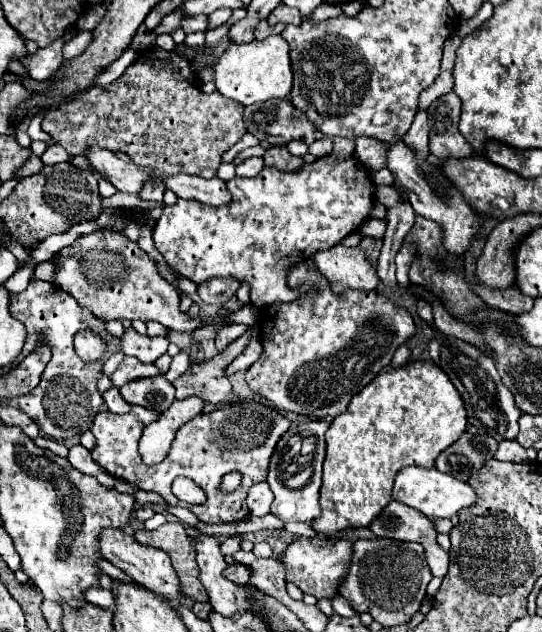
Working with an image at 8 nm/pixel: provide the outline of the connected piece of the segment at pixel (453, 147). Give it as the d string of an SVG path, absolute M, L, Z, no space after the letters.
M454 91L442 95L428 107L430 125L430 153L436 157L466 157L472 155L472 147L458 131L460 99Z

